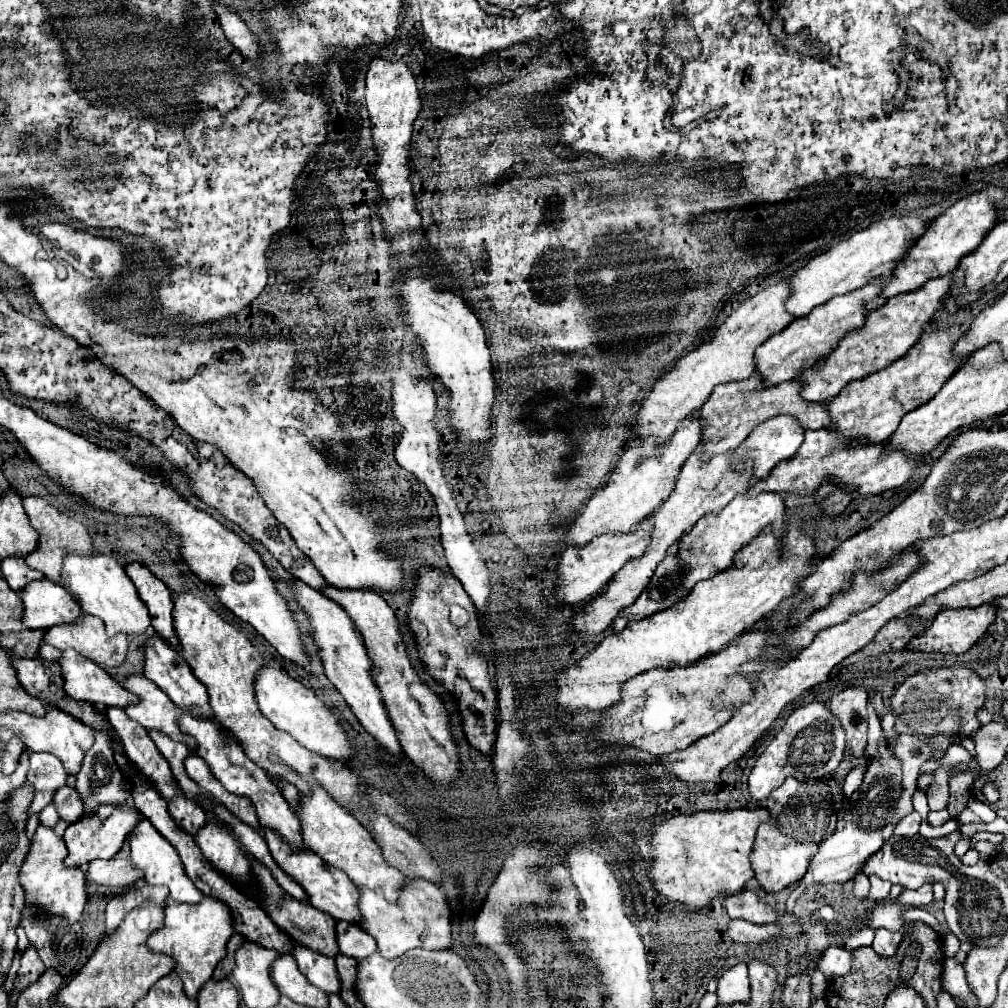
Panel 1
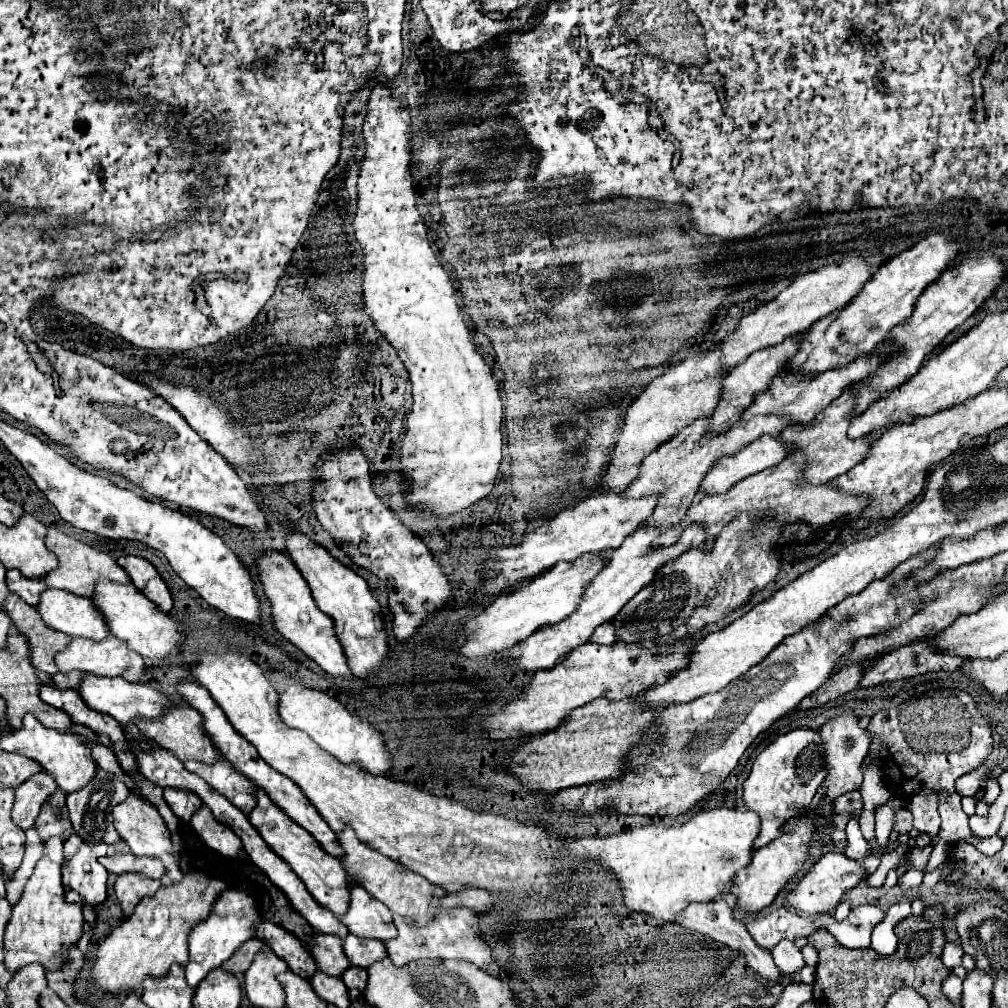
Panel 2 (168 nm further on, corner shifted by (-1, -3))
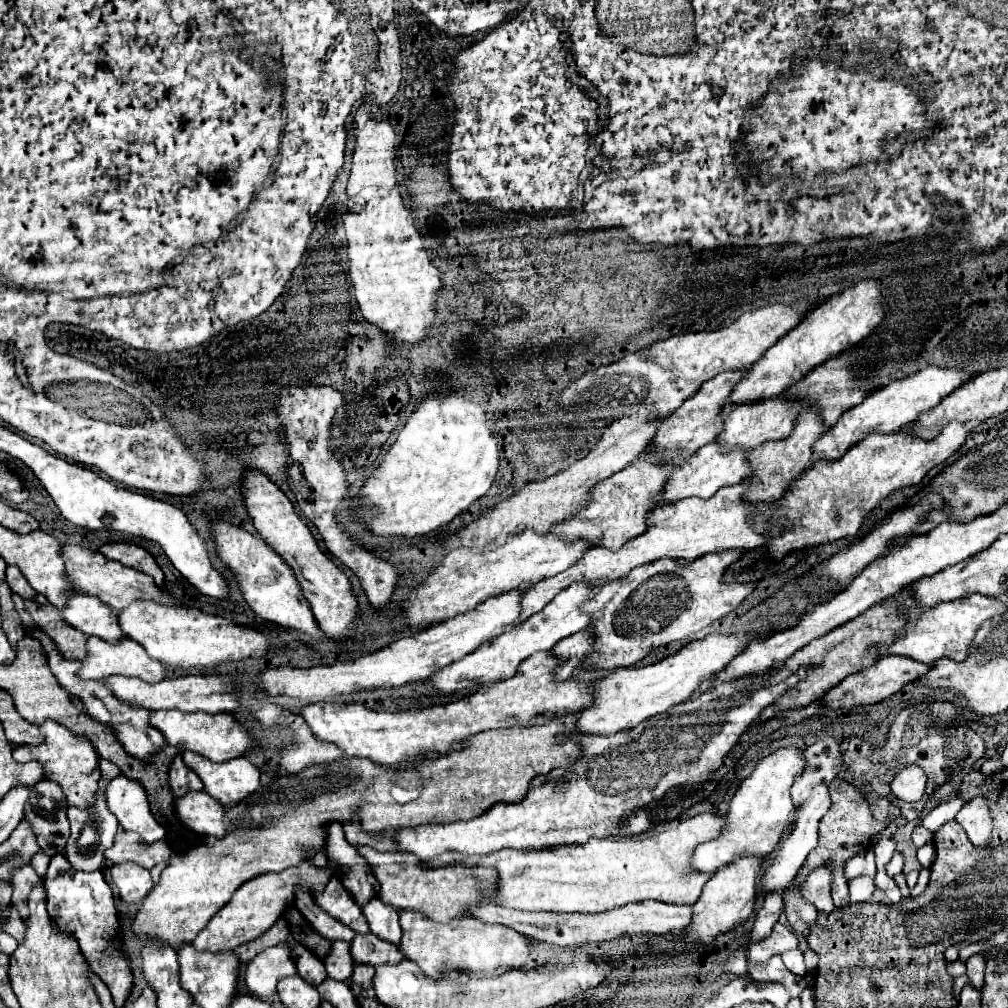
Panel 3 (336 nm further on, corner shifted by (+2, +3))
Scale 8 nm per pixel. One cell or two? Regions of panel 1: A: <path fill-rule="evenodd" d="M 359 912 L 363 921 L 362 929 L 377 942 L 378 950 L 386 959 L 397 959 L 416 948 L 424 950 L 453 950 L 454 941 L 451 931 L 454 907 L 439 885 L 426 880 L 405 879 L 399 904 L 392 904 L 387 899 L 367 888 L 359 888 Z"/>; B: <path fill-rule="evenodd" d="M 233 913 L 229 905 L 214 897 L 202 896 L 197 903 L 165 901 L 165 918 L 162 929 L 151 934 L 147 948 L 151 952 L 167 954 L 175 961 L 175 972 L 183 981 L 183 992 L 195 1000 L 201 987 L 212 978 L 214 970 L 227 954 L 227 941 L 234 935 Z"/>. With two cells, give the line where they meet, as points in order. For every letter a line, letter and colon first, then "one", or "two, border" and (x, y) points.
A: one
B: one

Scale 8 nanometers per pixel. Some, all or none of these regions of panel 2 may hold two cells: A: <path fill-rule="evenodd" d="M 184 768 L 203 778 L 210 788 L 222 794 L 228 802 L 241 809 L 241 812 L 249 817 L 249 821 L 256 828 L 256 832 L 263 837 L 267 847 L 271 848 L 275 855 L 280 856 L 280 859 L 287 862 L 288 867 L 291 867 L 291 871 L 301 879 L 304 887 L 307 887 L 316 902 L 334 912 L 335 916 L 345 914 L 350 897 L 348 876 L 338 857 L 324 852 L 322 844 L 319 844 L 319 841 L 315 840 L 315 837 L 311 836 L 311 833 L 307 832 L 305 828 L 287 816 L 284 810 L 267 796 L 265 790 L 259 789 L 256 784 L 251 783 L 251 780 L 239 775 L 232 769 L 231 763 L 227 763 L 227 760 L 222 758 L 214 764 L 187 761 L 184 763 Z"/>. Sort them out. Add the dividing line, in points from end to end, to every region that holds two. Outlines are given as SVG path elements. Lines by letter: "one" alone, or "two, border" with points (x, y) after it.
A: two, border (256, 787), (251, 792), (256, 803), (249, 816)

